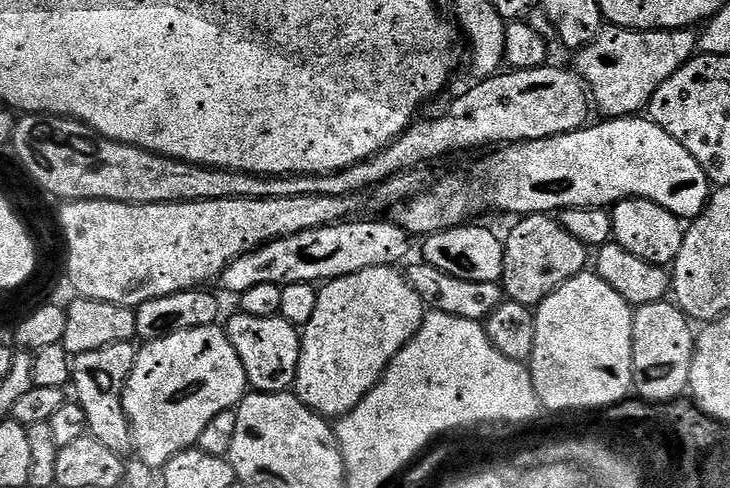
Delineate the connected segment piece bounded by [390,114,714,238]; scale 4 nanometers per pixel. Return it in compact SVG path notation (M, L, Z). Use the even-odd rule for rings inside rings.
M640 114L604 118L601 124L592 122L573 132L541 140L523 140L521 144L509 144L493 152L496 153L481 166L477 180L446 180L436 188L425 187L391 209L392 223L406 230L409 237L427 238L448 228L459 228L469 223L475 212L484 212L487 208L501 208L504 212L513 212L513 217L523 218L559 214L566 208L608 208L619 200L649 200L670 210L681 221L691 222L702 214L714 191L706 170L698 166L694 154L678 138L670 138L662 126Z

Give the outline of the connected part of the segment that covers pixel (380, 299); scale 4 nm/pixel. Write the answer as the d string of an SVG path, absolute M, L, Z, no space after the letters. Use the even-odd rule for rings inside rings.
M392 266L362 270L358 274L329 280L319 289L318 306L306 334L300 338L300 361L294 385L295 396L325 418L346 415L384 377L388 364L415 338L426 315L426 305L410 286L407 275Z

